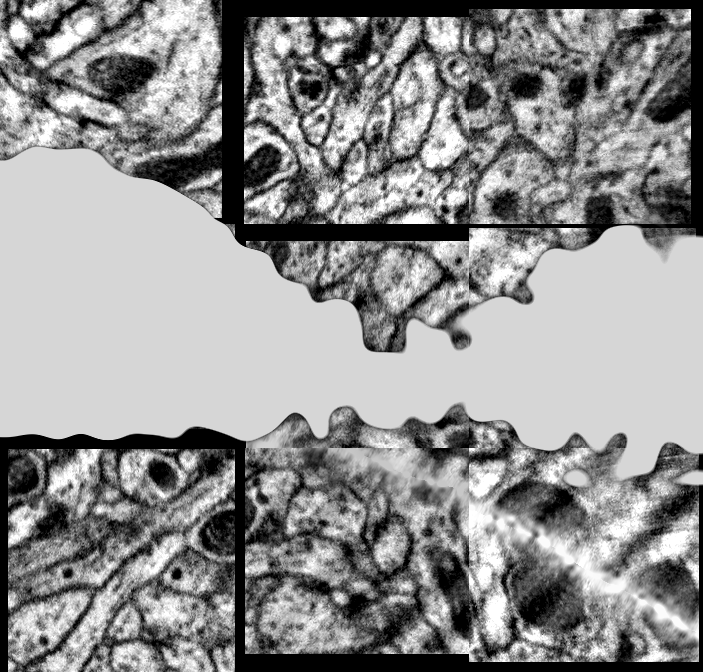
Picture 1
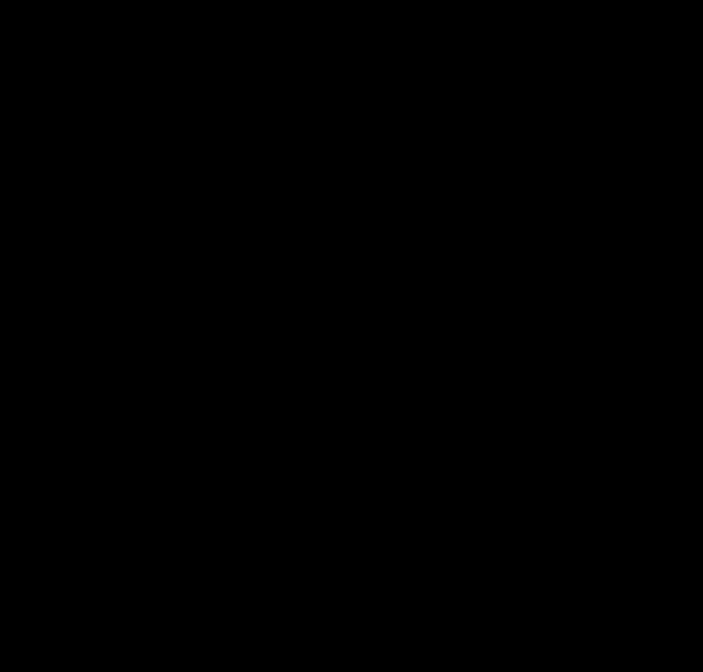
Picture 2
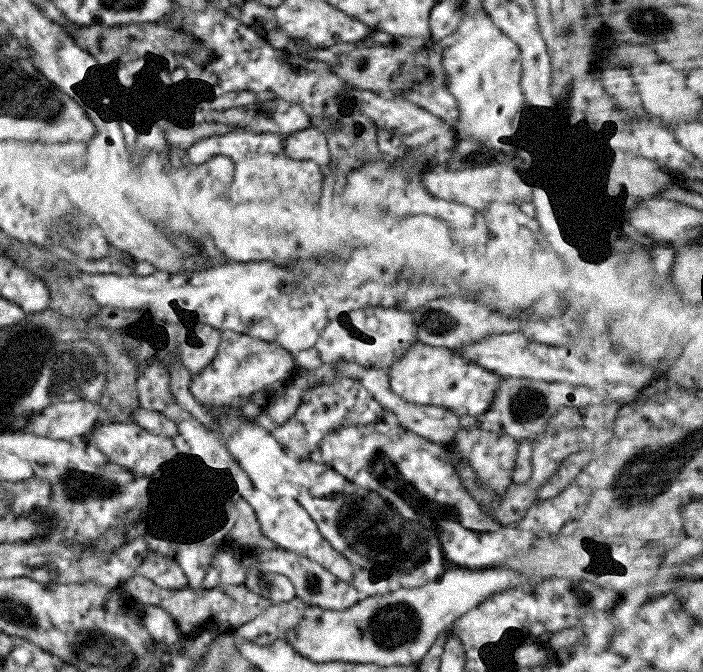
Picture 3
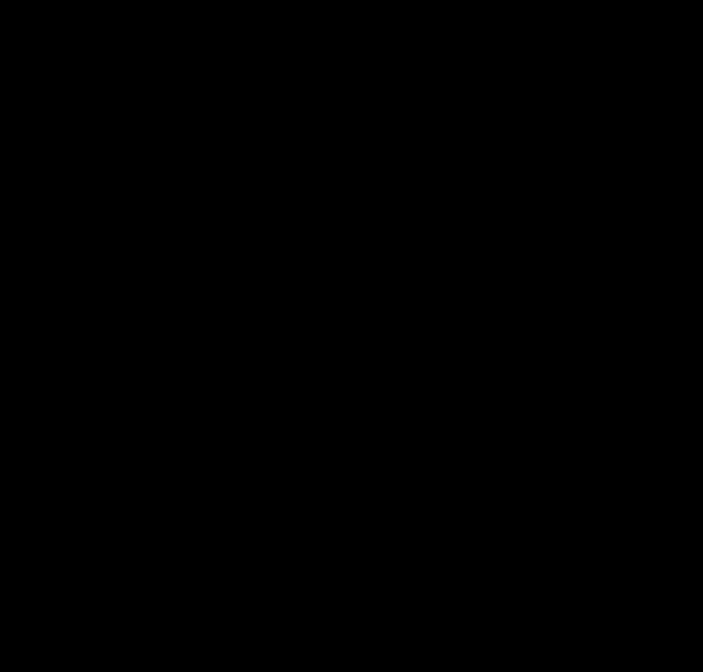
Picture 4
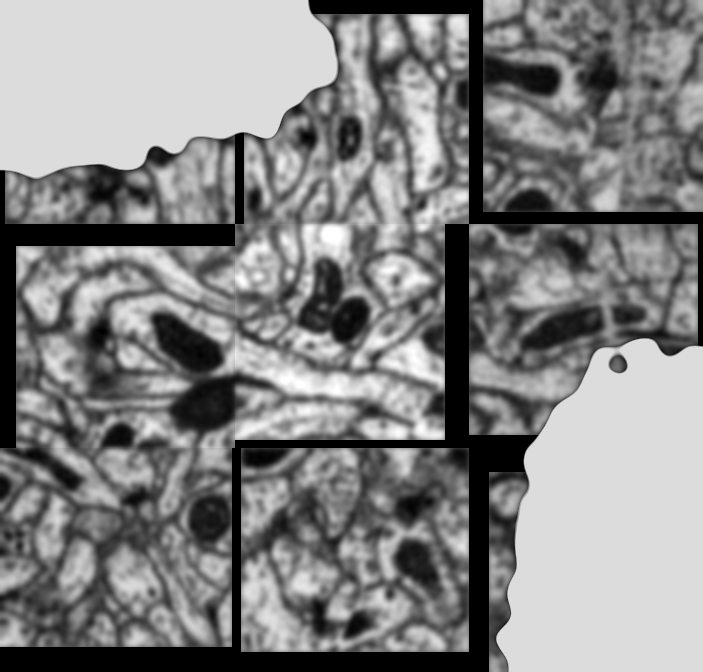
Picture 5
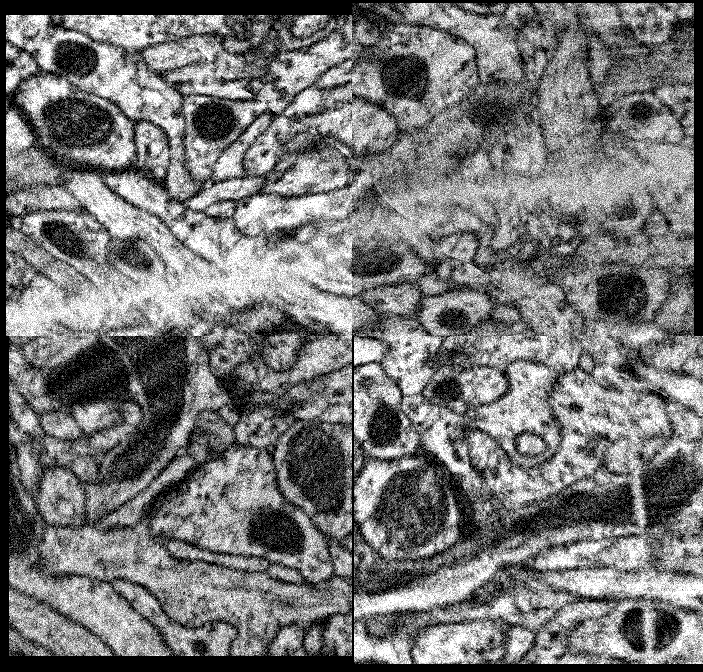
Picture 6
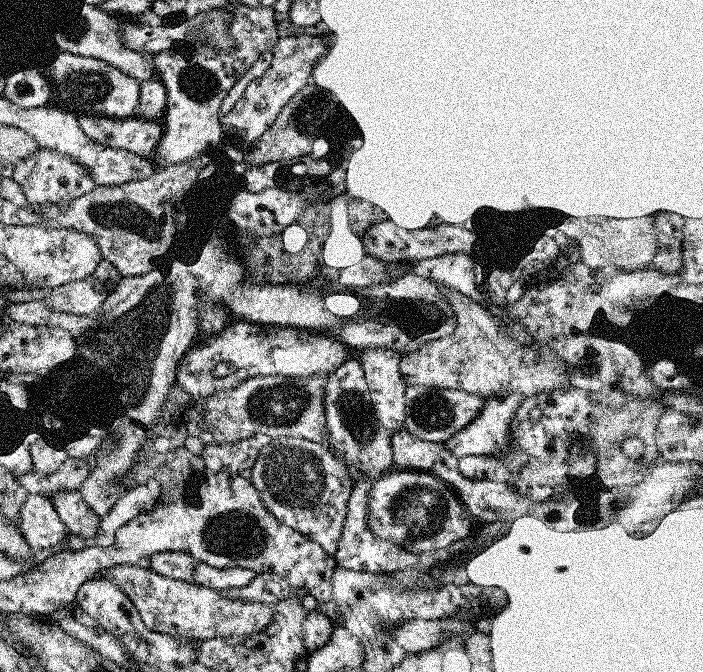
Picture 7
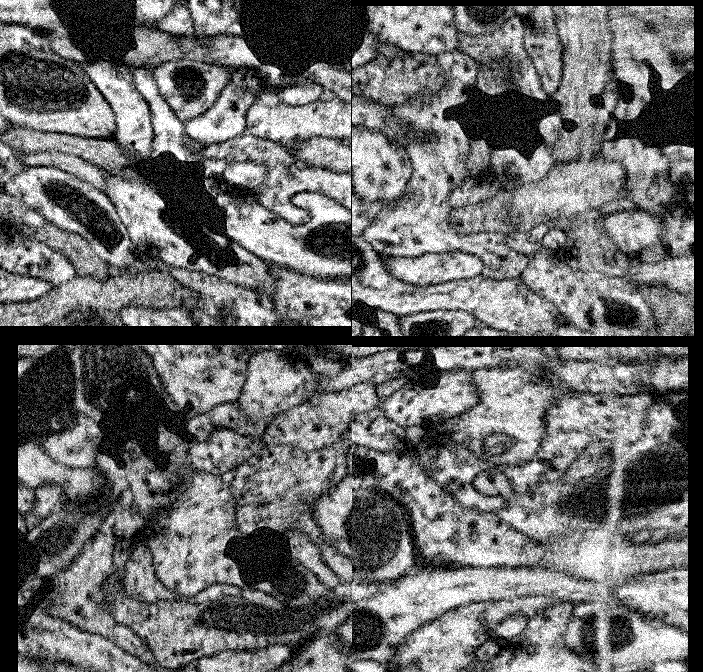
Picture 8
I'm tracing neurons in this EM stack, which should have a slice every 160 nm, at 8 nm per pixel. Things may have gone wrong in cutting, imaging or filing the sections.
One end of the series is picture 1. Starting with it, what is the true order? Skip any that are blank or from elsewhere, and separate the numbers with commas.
1, 5, 7, 6, 8, 3

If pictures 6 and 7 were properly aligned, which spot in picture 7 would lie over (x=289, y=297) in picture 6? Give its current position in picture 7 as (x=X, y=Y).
(x=269, y=267)

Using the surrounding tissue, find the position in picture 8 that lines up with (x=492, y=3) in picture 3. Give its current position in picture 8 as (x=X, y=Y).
(x=506, y=10)

